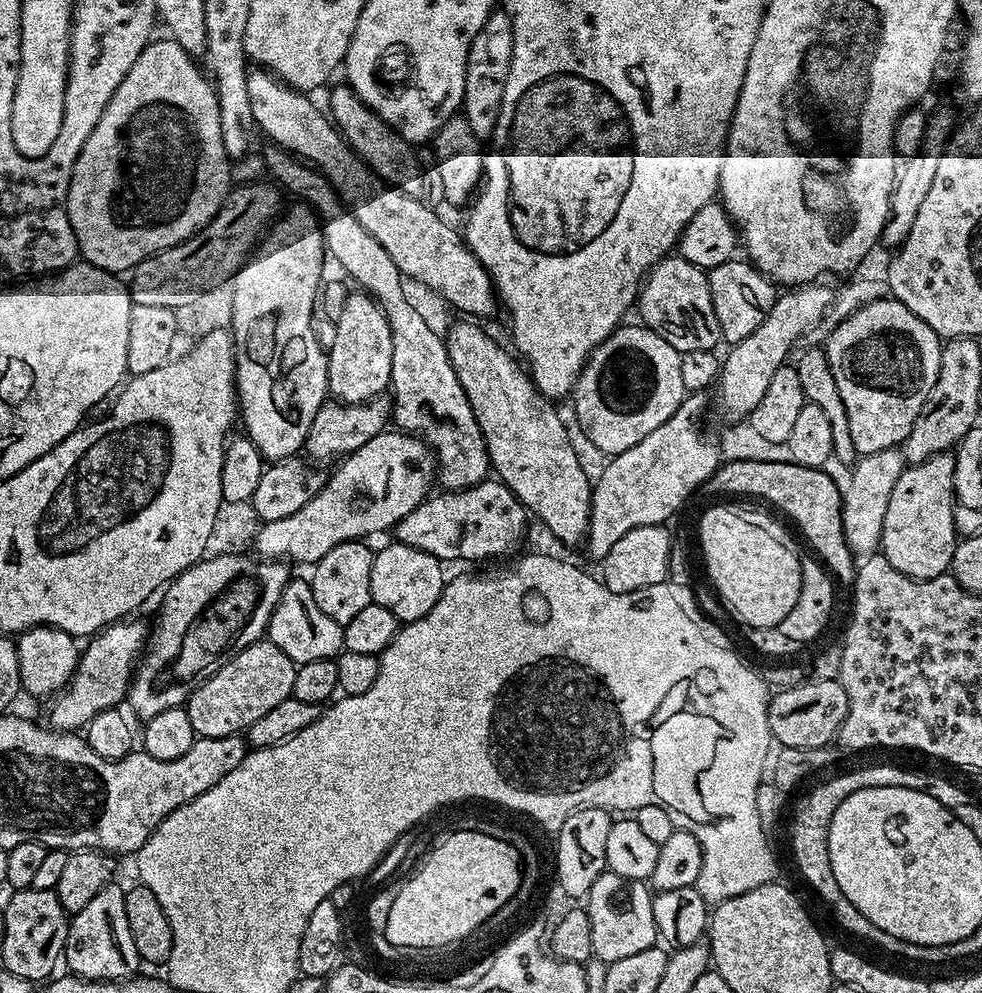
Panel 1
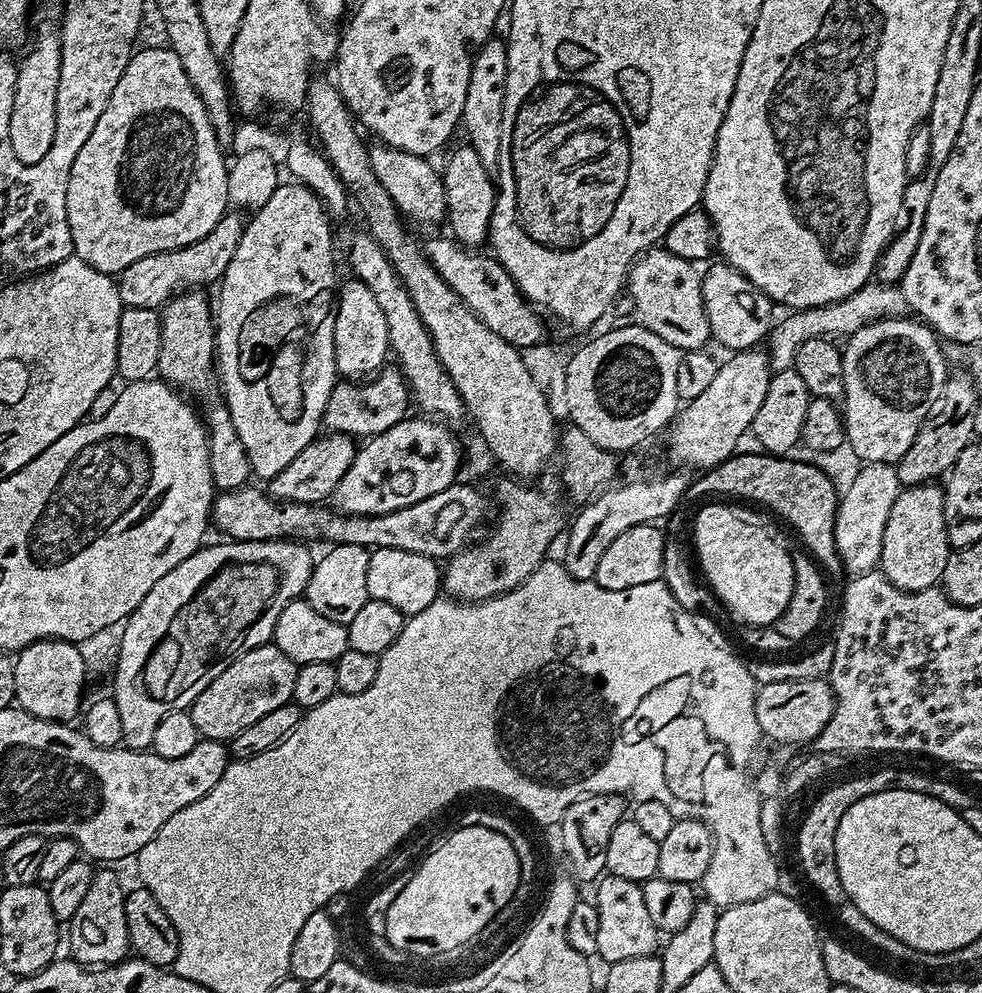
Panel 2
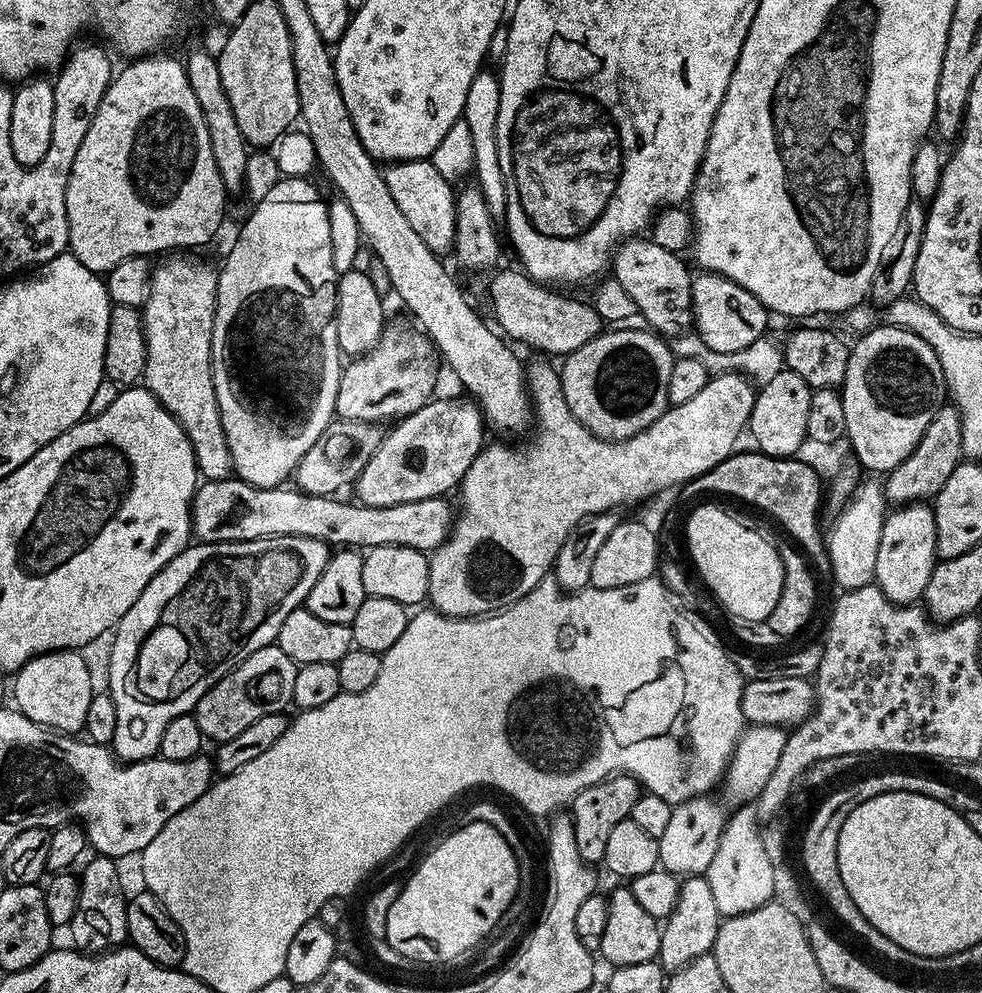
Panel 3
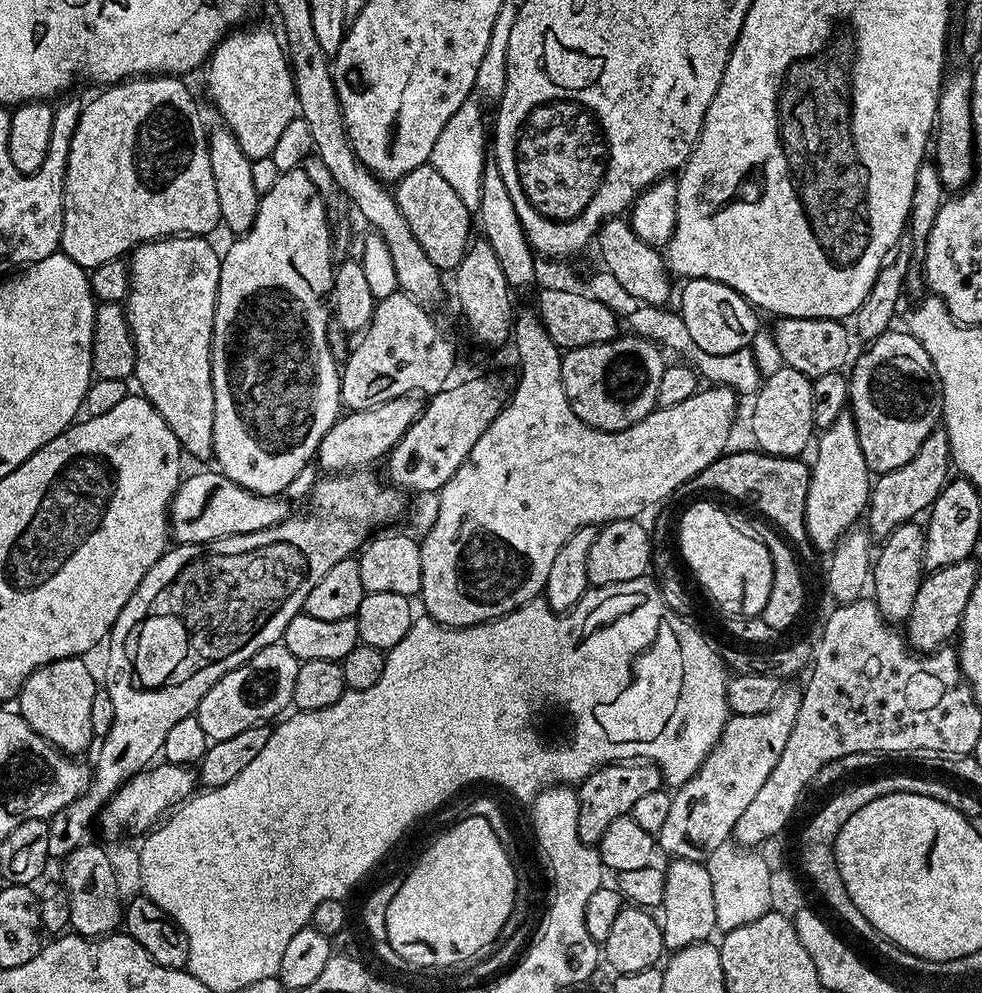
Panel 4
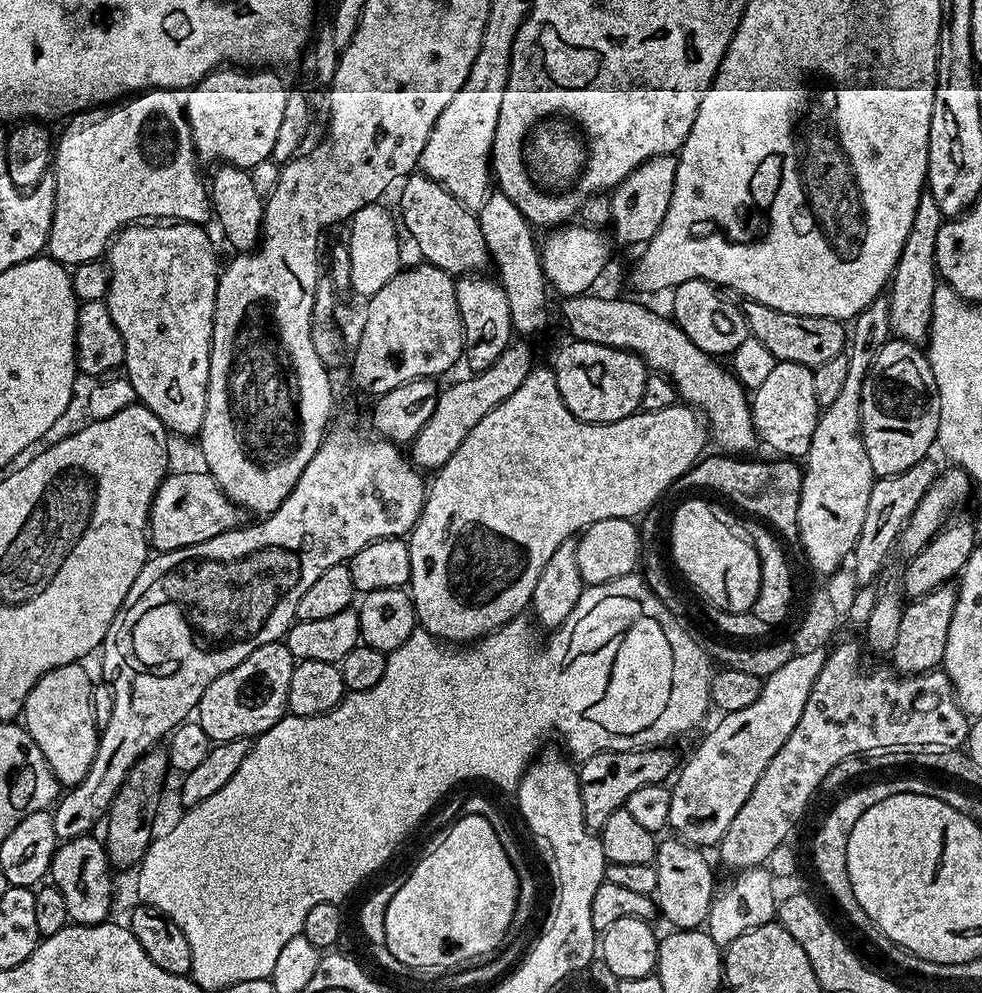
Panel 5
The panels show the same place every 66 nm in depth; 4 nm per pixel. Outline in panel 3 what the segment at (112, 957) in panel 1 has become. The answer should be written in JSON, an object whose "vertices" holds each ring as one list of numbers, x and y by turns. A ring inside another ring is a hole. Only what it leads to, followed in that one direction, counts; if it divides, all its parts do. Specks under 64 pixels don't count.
{"vertices":[[99,854,91,857,93,860,78,872,80,894,78,910,74,910,74,918,70,925,71,943,77,949,89,954,106,952,119,948,128,940,126,926,126,906,128,900,124,896,124,888,120,885,120,872,116,869,117,861,110,856]]}

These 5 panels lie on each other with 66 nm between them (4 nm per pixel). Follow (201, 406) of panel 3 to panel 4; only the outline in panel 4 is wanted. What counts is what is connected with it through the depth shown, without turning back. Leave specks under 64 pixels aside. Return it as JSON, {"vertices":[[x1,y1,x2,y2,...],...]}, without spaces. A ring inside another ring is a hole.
{"vertices":[[165,236,162,240,147,240,144,244,139,244,130,253,127,261,128,273,130,274,130,286,128,287,128,298,126,301,126,311,128,314,128,325,132,331,132,337,136,343,136,370,134,380,140,383,139,395,145,400,149,400,162,414,166,426,174,430,174,438,178,438,181,449,188,452,196,460,213,459,214,450,214,386,212,385,212,331,214,330,214,310,216,309,216,299,218,298,218,282,220,281,220,261,221,253,216,252,216,248,211,244,211,239,202,236]]}

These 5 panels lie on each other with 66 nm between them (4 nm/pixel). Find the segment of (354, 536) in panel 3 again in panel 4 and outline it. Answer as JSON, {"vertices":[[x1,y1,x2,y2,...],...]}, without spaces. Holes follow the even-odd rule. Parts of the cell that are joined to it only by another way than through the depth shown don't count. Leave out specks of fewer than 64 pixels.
{"vertices":[[219,470,212,472,196,472,193,476,185,475,180,482,180,488,172,496,170,509,170,536,176,544,205,544,218,538,226,538,234,534,250,534,258,530,266,530,275,524,281,524,288,519,290,509,284,498,280,496,259,496,226,478]]}

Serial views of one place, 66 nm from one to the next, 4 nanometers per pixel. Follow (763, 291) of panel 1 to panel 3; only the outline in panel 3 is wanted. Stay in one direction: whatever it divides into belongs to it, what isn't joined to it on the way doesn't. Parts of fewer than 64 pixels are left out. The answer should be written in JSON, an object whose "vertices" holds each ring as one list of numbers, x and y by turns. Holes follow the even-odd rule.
{"vertices":[[704,270,699,275,692,282,692,318,696,335,710,346,710,350,746,350,750,342,769,331,770,313,754,294,750,294,750,290,738,286,738,282,730,278,717,276,715,272]]}

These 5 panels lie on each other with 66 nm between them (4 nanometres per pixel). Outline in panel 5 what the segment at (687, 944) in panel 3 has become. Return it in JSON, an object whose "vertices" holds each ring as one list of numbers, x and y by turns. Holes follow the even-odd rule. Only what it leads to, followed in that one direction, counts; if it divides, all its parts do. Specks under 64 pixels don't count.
{"vertices":[[679,838,661,839,656,849,656,873,658,886,654,893,656,906,661,917,672,923,676,930,696,930,708,919,712,908,714,887,712,888,712,868,701,849,685,844]]}

